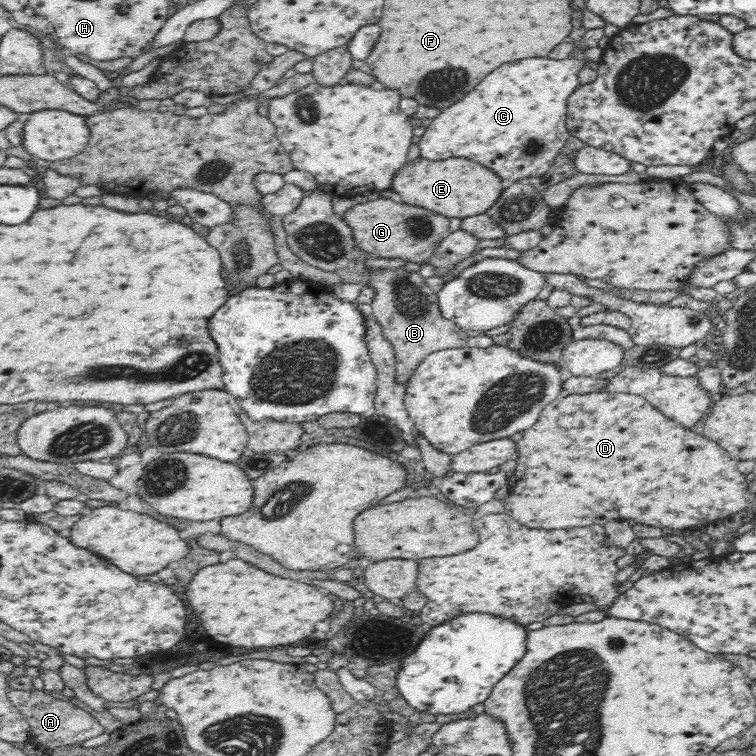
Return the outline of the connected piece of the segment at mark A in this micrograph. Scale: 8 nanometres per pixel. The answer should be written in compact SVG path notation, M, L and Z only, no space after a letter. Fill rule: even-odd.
M10 690L9 699L26 715L29 724L29 734L33 742L43 750L51 751L62 745L83 744L89 738L105 734L104 727L98 723L84 708L78 707L72 701L55 698L52 693L44 690Z

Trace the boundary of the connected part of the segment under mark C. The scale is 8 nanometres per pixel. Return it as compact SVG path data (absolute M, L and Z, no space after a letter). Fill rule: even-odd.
M518 60L502 64L484 82L480 82L460 102L444 108L425 128L420 137L420 158L426 160L448 160L448 158L470 158L486 168L498 172L505 183L526 181L530 176L542 176L552 170L555 158L567 143L571 134L565 125L567 100L578 88L576 76L584 66L580 60Z

